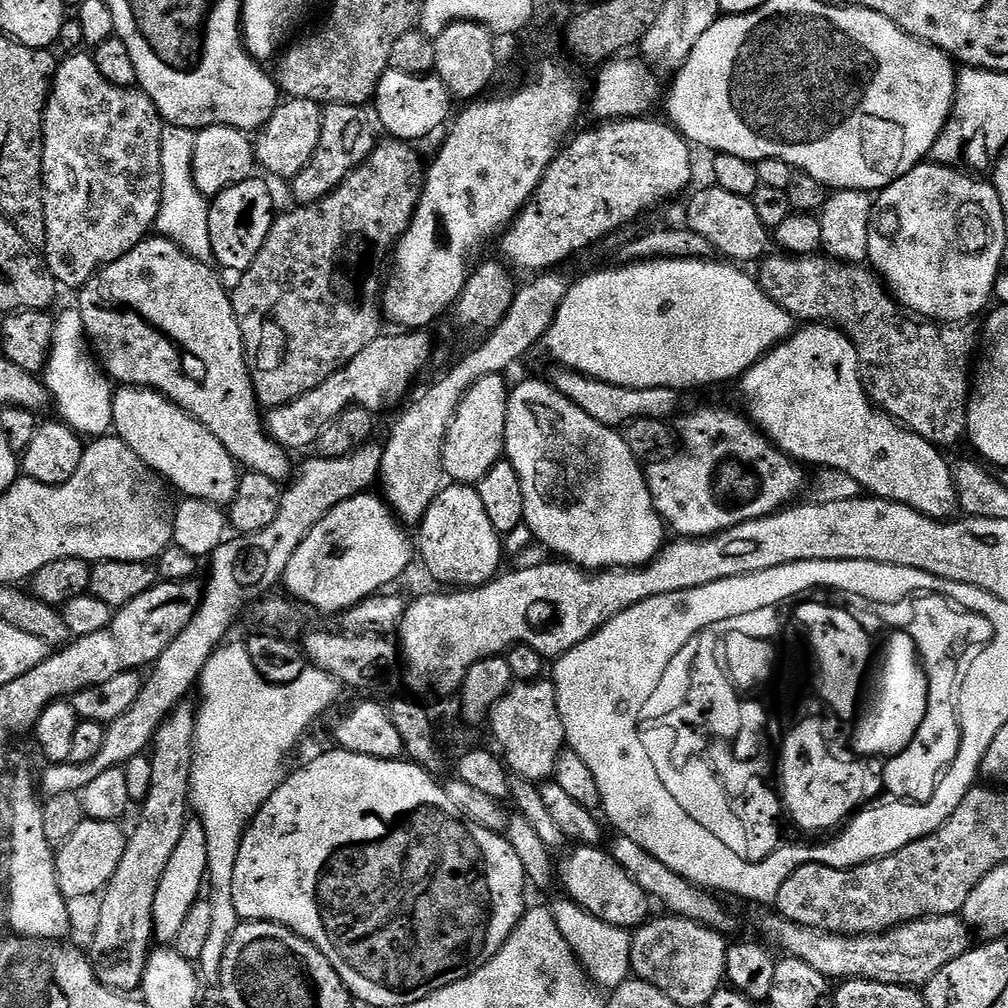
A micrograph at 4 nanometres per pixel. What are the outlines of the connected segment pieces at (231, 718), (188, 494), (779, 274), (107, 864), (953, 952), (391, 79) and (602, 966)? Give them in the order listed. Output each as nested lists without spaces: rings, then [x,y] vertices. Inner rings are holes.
[[[233,642],[225,643],[217,648],[216,653],[210,658],[210,662],[206,662],[206,666],[200,672],[200,682],[198,685],[198,693],[200,692],[200,700],[198,699],[198,711],[196,713],[196,742],[194,745],[194,755],[192,757],[192,783],[190,785],[190,808],[193,815],[201,822],[205,829],[206,845],[208,849],[208,862],[206,872],[206,899],[210,902],[210,910],[213,911],[209,940],[206,941],[205,949],[202,950],[202,958],[198,962],[201,979],[212,990],[219,989],[221,982],[221,964],[222,958],[225,956],[225,948],[229,944],[230,938],[233,936],[234,930],[240,923],[236,907],[234,906],[234,867],[238,858],[238,850],[241,848],[241,839],[244,836],[244,831],[257,816],[258,810],[268,801],[270,794],[274,794],[274,790],[280,785],[281,780],[285,779],[286,771],[284,772],[284,759],[287,758],[288,752],[292,752],[296,748],[296,743],[304,736],[304,731],[331,706],[336,700],[336,695],[342,691],[341,685],[333,676],[326,674],[326,670],[321,668],[309,667],[302,674],[302,678],[298,678],[289,684],[271,684],[266,682],[266,678],[262,678],[262,674],[258,674],[258,670],[254,670],[254,662],[250,662],[250,654],[247,647],[243,643],[232,644]]]
[[[117,387],[112,397],[112,428],[115,435],[126,442],[126,446],[130,446],[130,450],[134,450],[142,462],[146,462],[146,466],[159,472],[173,489],[176,487],[181,492],[181,497],[206,500],[221,506],[231,505],[240,481],[238,471],[236,472],[237,461],[232,459],[226,446],[222,446],[222,442],[218,442],[218,438],[206,430],[206,426],[199,424],[188,412],[183,412],[160,392],[153,392],[150,388]]]
[[[827,254],[772,255],[765,255],[759,261],[760,288],[797,321],[830,324],[848,335],[850,342],[854,342],[854,350],[858,350],[864,389],[880,411],[941,450],[948,450],[951,444],[965,439],[968,431],[970,373],[978,352],[978,328],[975,328],[975,323],[937,323],[913,314],[893,297],[883,279],[864,264],[843,264]]]
[[[85,818],[82,826],[78,826],[78,830],[74,830],[74,834],[70,834],[70,838],[55,849],[56,881],[65,900],[75,902],[103,893],[110,878],[114,878],[114,870],[118,870],[118,862],[122,862],[126,832],[120,826],[114,820]]]
[[[775,910],[761,912],[764,912],[760,916],[761,930],[776,939],[782,952],[814,966],[814,970],[830,982],[873,980],[907,988],[923,986],[946,966],[946,962],[954,962],[954,958],[970,947],[970,929],[959,915],[927,916],[909,924],[899,924],[889,932],[875,932],[873,936],[839,936],[790,922]]]
[[[389,70],[378,82],[374,97],[375,104],[375,119],[383,131],[384,128],[388,131],[385,133],[391,139],[417,142],[416,140],[438,131],[440,127],[443,129],[449,123],[448,111],[451,110],[452,104],[454,105],[454,97],[449,94],[446,86],[435,74],[410,76],[405,72]]]
[[[553,903],[551,905],[552,913],[558,922],[558,928],[562,930],[563,937],[566,938],[566,942],[570,942],[574,954],[580,959],[580,965],[601,989],[617,988],[623,980],[629,979],[632,972],[632,959],[630,958],[632,938],[629,929],[615,928],[604,924],[577,904],[563,903]]]

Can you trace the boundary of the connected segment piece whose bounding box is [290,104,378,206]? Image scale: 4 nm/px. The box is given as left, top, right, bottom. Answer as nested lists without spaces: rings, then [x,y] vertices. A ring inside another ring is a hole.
[[[329,104],[321,111],[322,138],[318,142],[318,150],[311,162],[290,182],[297,205],[317,204],[329,196],[376,149],[378,128],[373,117],[369,113],[368,117],[364,111],[363,107],[355,104]]]

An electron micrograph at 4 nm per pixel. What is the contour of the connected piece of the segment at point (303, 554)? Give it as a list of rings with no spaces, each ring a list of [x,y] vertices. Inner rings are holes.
[[[371,491],[352,496],[334,506],[306,534],[302,546],[294,550],[290,566],[284,571],[283,587],[293,601],[309,604],[320,612],[343,613],[359,600],[375,596],[387,584],[392,584],[414,564],[414,544],[408,541],[405,525],[392,511],[387,500]],[[301,600],[301,601],[300,601]]]

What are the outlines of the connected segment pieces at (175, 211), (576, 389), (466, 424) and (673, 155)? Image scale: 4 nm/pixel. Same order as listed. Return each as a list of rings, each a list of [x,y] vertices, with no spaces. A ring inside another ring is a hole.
[[[175,126],[165,127],[162,134],[162,202],[158,210],[158,218],[154,225],[155,231],[167,240],[173,240],[178,247],[187,252],[195,260],[205,262],[212,260],[212,247],[210,246],[210,218],[208,210],[210,207],[209,197],[200,193],[194,186],[193,162],[194,162],[194,142],[196,141],[196,132],[190,128],[178,128]]]
[[[556,370],[556,373],[550,377],[550,383],[563,396],[570,398],[570,402],[574,402],[579,408],[586,410],[586,414],[590,414],[590,418],[594,418],[594,422],[602,422],[602,426],[607,428],[620,430],[632,420],[643,416],[668,420],[672,418],[672,415],[674,415],[673,417],[677,415],[676,396],[678,396],[678,392],[675,388],[623,388],[571,370]]]
[[[503,375],[487,376],[478,382],[462,398],[450,430],[444,439],[442,460],[444,474],[449,481],[475,486],[480,479],[504,456],[506,438],[506,410],[510,384]]]
[[[629,118],[597,123],[597,128],[582,133],[576,141],[573,139],[561,151],[546,170],[528,205],[499,237],[499,255],[513,269],[529,268],[532,274],[555,269],[563,265],[560,264],[563,260],[586,251],[591,244],[606,239],[611,232],[634,223],[643,212],[658,207],[663,200],[672,200],[679,192],[687,190],[688,183],[692,180],[693,149],[669,123],[662,124],[658,120],[648,119],[652,118]]]

